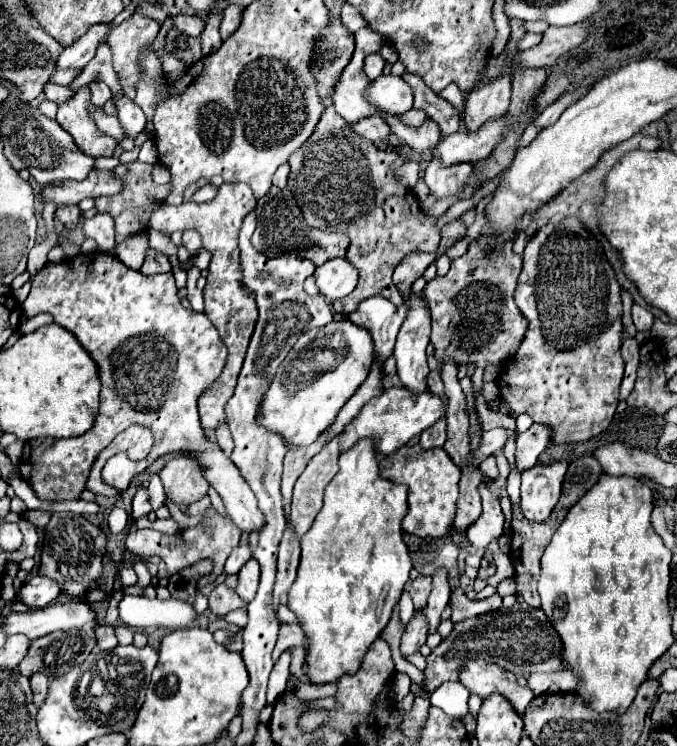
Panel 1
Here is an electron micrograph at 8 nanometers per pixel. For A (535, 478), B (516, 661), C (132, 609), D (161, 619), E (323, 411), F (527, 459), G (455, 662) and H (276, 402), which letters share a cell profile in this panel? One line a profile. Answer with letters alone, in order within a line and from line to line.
A
B G
C D
E H
F

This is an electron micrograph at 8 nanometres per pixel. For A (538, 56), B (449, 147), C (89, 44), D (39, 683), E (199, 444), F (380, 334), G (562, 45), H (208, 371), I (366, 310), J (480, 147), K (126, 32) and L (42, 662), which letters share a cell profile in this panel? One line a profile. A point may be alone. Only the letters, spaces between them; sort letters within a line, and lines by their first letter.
A G
B J
C
D
E H
F I
K
L

